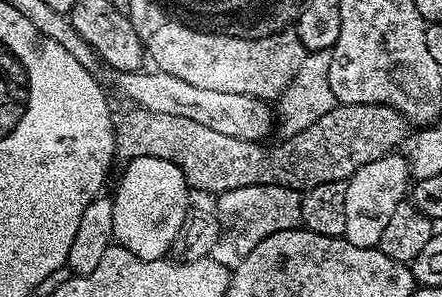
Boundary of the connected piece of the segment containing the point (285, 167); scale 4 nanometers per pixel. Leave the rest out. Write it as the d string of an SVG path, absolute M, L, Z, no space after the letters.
M388 104L338 105L302 132L282 139L282 144L265 148L269 146L255 140L230 138L179 114L155 114L136 106L130 109L115 124L116 159L121 162L144 156L166 159L183 172L194 193L224 194L272 186L304 194L320 184L346 182L360 167L392 153L407 127L405 117Z

